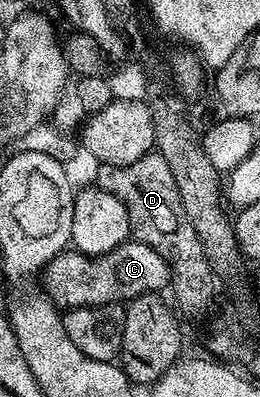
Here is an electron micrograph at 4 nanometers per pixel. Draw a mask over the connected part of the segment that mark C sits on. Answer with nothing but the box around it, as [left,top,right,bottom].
[42,238,172,310]

